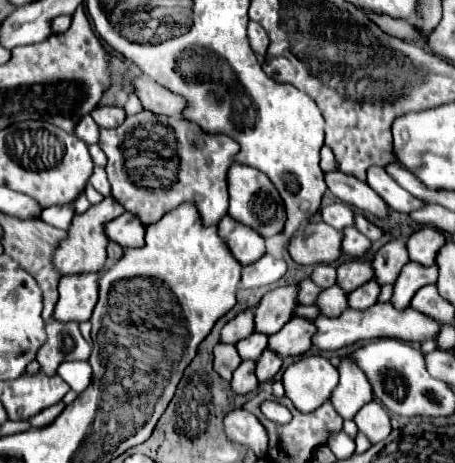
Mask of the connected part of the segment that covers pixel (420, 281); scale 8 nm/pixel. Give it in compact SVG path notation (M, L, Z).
M406 263L406 267L402 267L396 283L394 283L394 297L390 299L394 307L404 309L410 305L410 299L414 297L414 293L430 283L436 283L438 279L438 267L422 267L420 263Z

